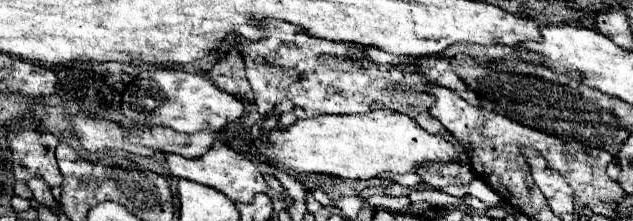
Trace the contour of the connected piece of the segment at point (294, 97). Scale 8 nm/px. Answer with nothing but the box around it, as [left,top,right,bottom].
[238,20,482,140]

